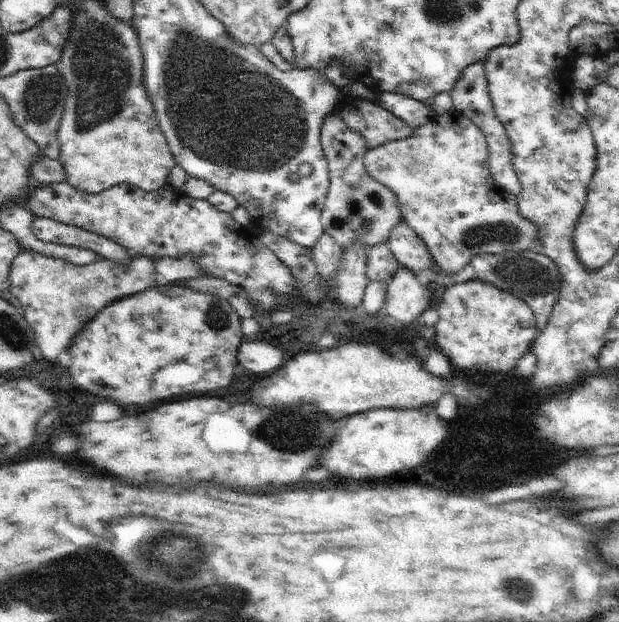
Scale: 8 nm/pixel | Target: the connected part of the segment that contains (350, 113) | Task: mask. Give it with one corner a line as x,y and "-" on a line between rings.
338,91
335,112
349,130
359,132
369,149
391,141
409,138
415,131
404,120
388,111
384,100
369,102

